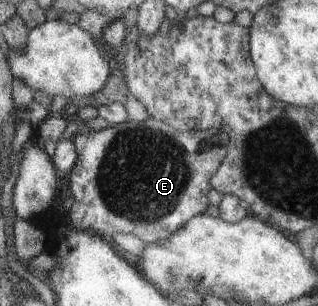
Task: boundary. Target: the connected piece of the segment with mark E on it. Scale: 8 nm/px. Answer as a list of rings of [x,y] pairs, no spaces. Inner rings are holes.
[[[147,118],[141,122],[126,120],[118,125],[93,132],[87,130],[72,137],[76,150],[76,164],[70,170],[70,189],[74,198],[72,210],[68,213],[68,226],[76,230],[89,230],[102,234],[104,239],[116,233],[130,233],[142,243],[162,242],[170,238],[174,230],[184,226],[190,218],[204,214],[209,202],[207,194],[212,174],[227,156],[227,146],[206,146],[201,140],[202,130],[174,130],[166,122]]]

